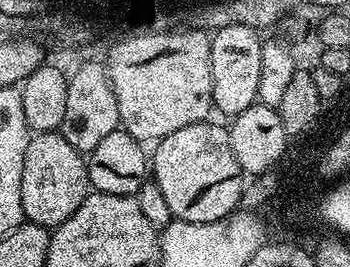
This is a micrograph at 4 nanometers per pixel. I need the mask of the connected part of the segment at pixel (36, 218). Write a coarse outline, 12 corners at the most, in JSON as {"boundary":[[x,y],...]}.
{"boundary":[[59,131],[29,139],[22,210],[54,230],[90,194],[85,157]]}

